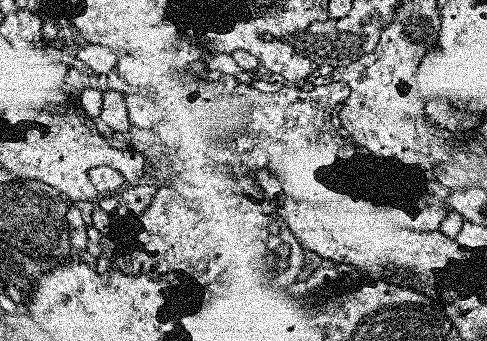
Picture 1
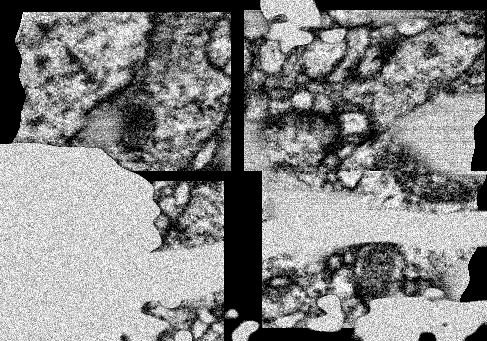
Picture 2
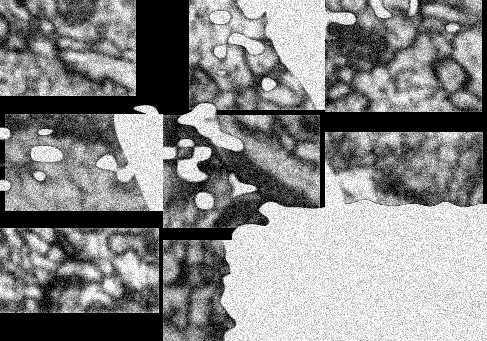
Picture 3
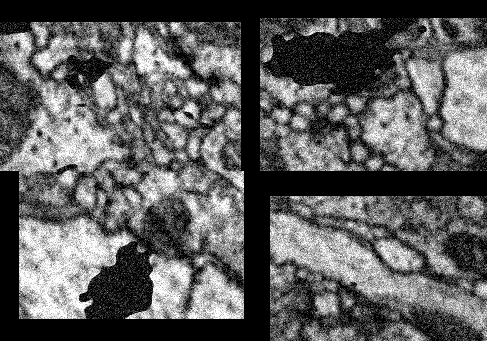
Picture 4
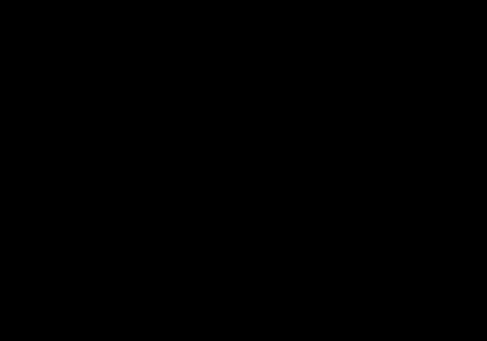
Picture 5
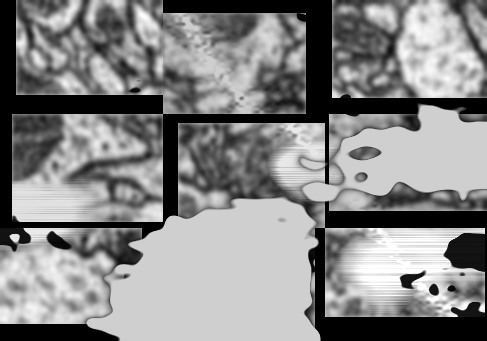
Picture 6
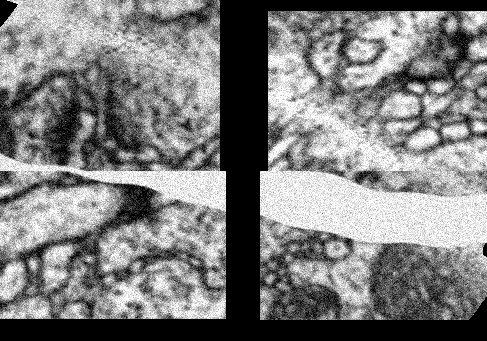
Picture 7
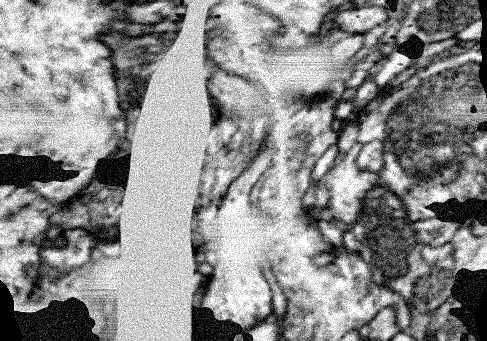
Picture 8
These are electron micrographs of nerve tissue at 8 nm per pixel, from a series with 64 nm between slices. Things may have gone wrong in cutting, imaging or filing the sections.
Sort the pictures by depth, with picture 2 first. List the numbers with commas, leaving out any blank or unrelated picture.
2, 7, 1, 3, 8, 4, 6

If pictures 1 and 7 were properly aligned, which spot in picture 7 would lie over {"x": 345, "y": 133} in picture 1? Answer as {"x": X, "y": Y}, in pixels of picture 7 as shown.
{"x": 171, "y": 258}

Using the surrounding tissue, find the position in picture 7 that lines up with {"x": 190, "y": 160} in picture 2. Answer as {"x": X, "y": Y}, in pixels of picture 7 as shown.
{"x": 199, "y": 135}

